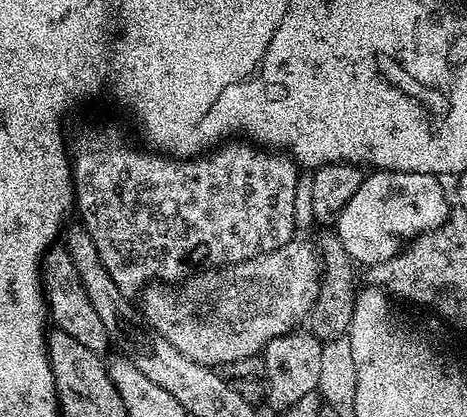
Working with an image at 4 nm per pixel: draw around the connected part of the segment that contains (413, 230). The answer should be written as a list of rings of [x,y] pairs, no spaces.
[[[369,171],[334,225],[334,235],[342,242],[346,254],[350,254],[353,265],[375,266],[386,262],[400,253],[405,242],[442,226],[450,203],[440,184],[443,184],[441,177],[430,174]]]

